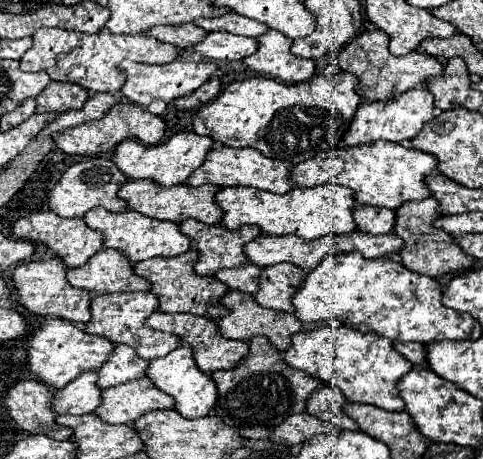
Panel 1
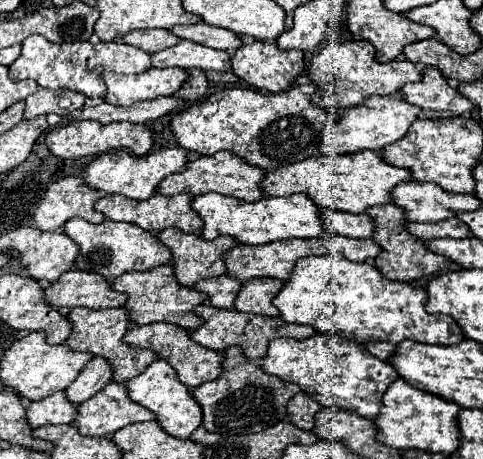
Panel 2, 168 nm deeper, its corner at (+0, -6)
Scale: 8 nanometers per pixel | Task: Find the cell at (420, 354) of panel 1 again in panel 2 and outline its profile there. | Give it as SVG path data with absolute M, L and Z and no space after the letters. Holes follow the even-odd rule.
M369 341L369 343L365 343L363 345L371 355L375 355L377 359L381 359L381 361L387 361L391 355L393 355L393 351L395 351L395 345L393 343L387 343L387 341Z

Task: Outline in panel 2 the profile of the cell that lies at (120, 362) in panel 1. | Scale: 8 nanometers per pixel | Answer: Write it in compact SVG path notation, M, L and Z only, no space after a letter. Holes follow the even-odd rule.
M93 357L91 363L87 363L87 367L83 367L83 371L77 375L75 383L65 389L65 397L69 403L75 401L75 405L79 405L101 391L101 387L107 383L113 383L109 363L103 357Z

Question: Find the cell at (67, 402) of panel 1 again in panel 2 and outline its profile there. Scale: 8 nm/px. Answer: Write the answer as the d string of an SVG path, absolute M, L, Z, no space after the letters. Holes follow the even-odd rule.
M63 391L49 395L47 399L35 401L27 407L27 425L37 429L43 425L63 425L77 417L77 405L65 399Z

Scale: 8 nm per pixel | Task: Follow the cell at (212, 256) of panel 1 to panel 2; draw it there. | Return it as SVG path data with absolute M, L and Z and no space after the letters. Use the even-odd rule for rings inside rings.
M177 229L161 231L161 233L157 233L157 239L165 247L171 249L171 253L173 253L171 261L173 261L173 271L175 271L177 283L185 285L185 287L193 287L199 279L225 275L223 253L229 251L231 247L235 247L235 241L231 237L219 237L219 239L213 239L213 241L205 241L205 239L201 239L195 233L183 233L183 231L177 231Z

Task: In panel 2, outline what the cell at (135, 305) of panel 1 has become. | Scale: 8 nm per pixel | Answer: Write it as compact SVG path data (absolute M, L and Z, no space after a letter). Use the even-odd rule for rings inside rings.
M75 307L67 313L69 323L73 325L71 335L67 337L65 345L71 347L73 351L85 351L91 355L105 357L113 369L113 381L115 383L127 383L135 375L139 375L149 363L155 361L155 353L149 349L133 349L123 343L123 335L131 327L129 313L125 309L99 309L91 311L85 307Z

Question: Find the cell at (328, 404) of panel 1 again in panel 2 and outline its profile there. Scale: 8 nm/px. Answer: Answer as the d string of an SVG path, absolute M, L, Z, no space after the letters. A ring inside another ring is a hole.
M301 391L287 403L287 421L299 429L311 429L317 411L321 411L321 405Z

